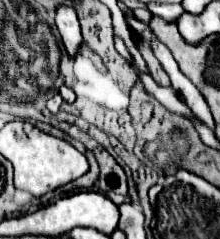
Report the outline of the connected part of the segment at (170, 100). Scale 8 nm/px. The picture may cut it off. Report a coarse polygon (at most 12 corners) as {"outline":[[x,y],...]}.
{"outline":[[141,74],[147,92],[153,94],[165,108],[196,118],[203,123],[171,86],[159,86],[151,76]]}

